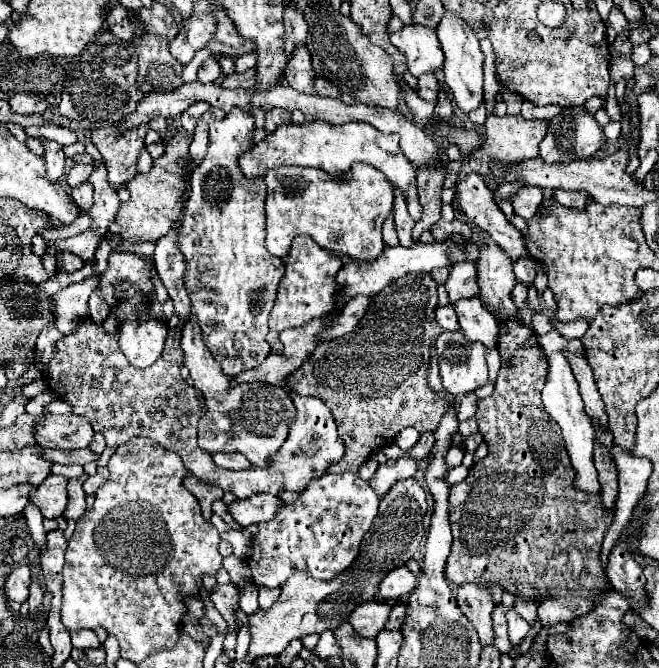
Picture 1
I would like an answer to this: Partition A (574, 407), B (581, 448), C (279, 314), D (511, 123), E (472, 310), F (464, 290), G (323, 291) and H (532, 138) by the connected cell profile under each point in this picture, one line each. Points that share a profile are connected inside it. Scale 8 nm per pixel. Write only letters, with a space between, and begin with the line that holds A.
A B
C G
D H
E
F

